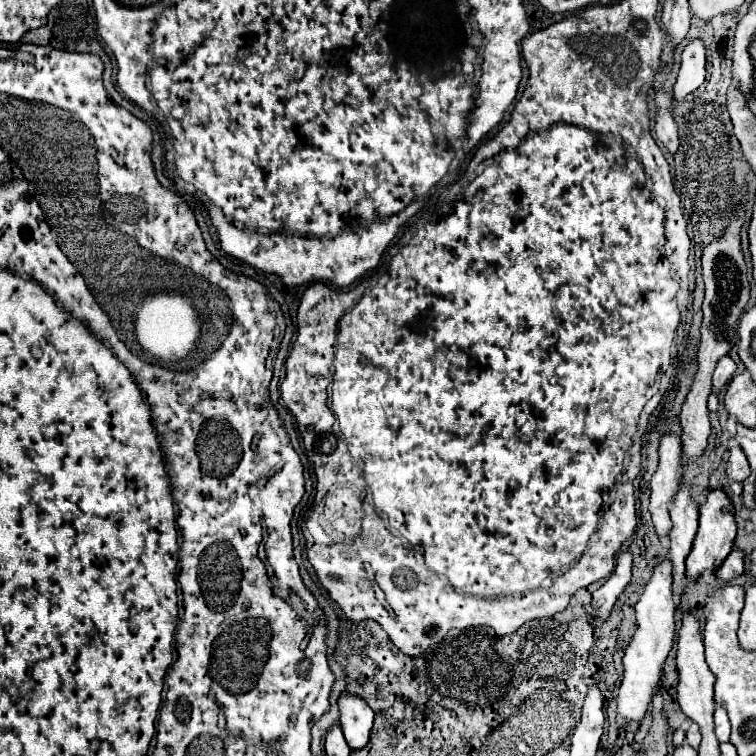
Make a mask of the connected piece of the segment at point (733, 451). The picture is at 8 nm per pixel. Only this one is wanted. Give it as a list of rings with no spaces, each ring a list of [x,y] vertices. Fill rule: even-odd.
[[[731,442],[731,448],[729,448],[727,476],[731,482],[743,482],[749,476],[749,462],[747,462],[743,450],[735,442]]]

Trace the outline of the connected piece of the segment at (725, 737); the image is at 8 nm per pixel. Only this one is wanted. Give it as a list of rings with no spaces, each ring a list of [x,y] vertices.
[[[717,706],[715,708],[715,734],[719,738],[719,742],[729,742],[729,734],[731,734],[731,724],[729,724],[729,716],[727,710]]]

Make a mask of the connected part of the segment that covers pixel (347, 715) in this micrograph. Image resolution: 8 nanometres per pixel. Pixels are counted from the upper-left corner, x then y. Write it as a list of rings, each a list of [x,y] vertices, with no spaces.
[[[343,694],[339,698],[341,720],[339,726],[345,734],[349,748],[363,748],[369,742],[369,732],[373,726],[373,710],[357,696]]]

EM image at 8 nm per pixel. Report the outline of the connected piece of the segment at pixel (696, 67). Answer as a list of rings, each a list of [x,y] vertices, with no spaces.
[[[693,40],[691,44],[685,46],[683,56],[681,56],[681,70],[673,88],[675,100],[685,98],[689,92],[693,92],[695,88],[699,88],[705,80],[705,58],[707,58],[707,50],[705,50],[705,42],[703,40]]]

